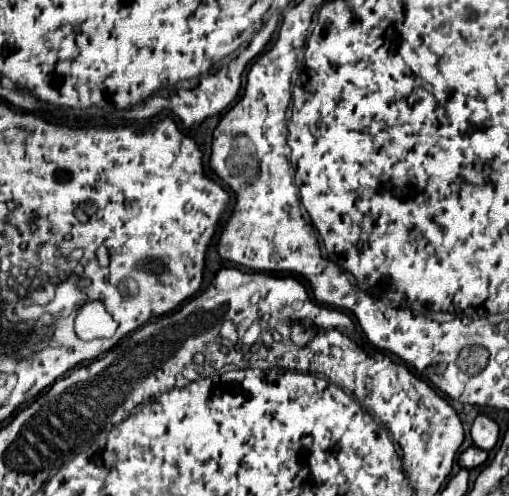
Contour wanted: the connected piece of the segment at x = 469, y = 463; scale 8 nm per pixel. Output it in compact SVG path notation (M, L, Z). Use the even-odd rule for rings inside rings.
M468 447L468 449L460 455L458 463L460 463L460 467L464 467L464 469L474 469L474 467L480 467L480 465L486 461L486 457L488 457L486 451L482 451L482 449L478 449L478 447Z

